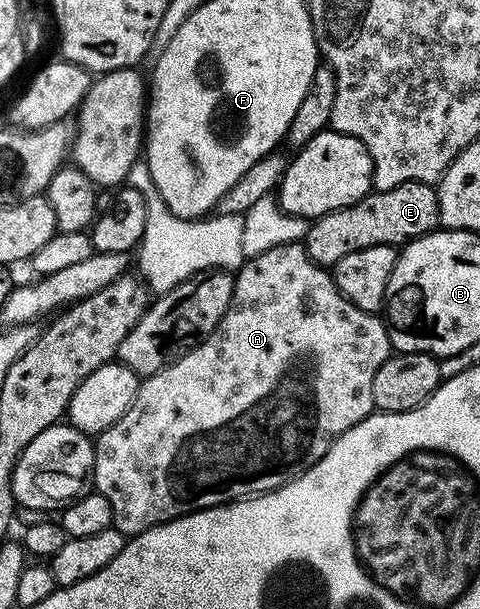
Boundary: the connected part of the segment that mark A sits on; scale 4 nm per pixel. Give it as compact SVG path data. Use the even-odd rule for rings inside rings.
M289 244L277 247L271 247L270 250L263 251L262 254L248 258L240 269L236 270L233 279L233 298L229 304L229 310L223 315L223 319L215 327L215 331L211 331L211 335L207 335L196 347L190 349L180 357L178 361L172 361L163 371L159 371L155 375L144 378L137 386L137 394L131 403L131 407L127 407L127 411L123 411L123 415L115 423L111 423L111 427L107 427L102 433L96 434L95 444L93 446L93 483L92 488L96 492L102 493L107 499L107 503L111 503L113 508L113 528L124 533L126 538L137 536L137 534L147 531L156 525L165 525L169 521L174 521L177 517L185 517L188 513L197 513L201 509L214 509L216 505L228 505L234 501L243 501L247 497L259 497L262 493L270 493L272 489L283 487L287 482L294 481L300 473L307 472L317 460L325 454L333 445L333 440L341 433L345 433L351 427L355 427L363 419L367 419L369 414L374 412L373 396L371 395L371 383L375 383L375 371L379 371L379 367L383 367L383 363L391 355L391 346L389 344L389 330L386 322L382 320L378 314L368 313L367 311L359 311L355 307L355 303L351 303L339 291L339 287L333 282L333 274L324 265L316 265L309 258L309 252L305 250L304 244Z

